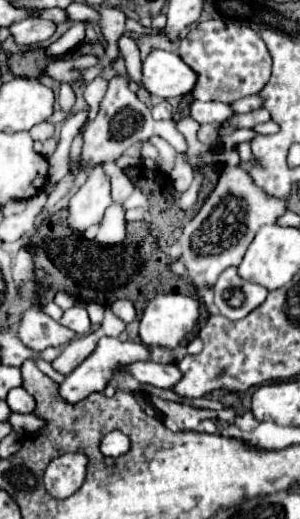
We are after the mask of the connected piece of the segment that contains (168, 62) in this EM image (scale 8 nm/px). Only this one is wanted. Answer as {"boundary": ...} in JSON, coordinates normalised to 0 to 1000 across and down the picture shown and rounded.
{"boundary":[[[510,96],[477,116],[470,166],[530,189],[617,185],[650,166],[650,139],[583,100]]]}

